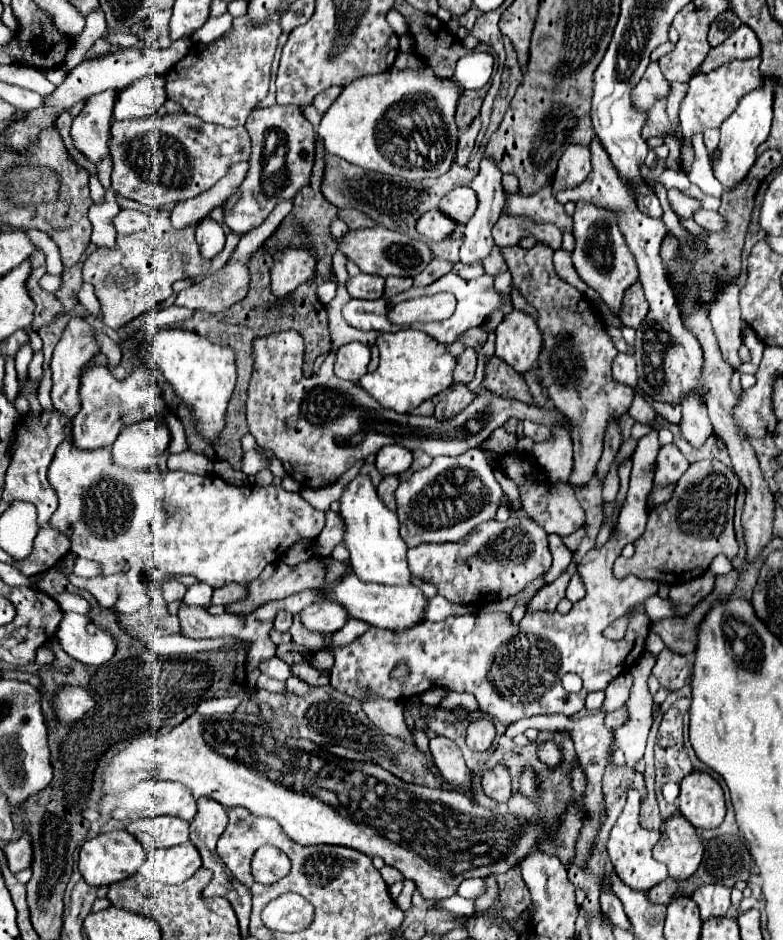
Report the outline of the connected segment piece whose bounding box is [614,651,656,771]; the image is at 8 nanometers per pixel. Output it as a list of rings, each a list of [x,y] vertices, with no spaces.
[[[644,651],[644,655],[640,655],[640,659],[636,659],[636,663],[630,667],[630,671],[634,671],[632,673],[634,685],[630,691],[630,699],[626,701],[630,721],[614,731],[616,745],[624,751],[626,763],[632,771],[636,771],[636,763],[644,755],[646,737],[648,737],[648,731],[652,725],[652,711],[650,711],[652,695],[648,691],[646,679],[648,679],[648,671],[652,671],[654,663],[656,663],[656,655],[652,655],[650,651]]]

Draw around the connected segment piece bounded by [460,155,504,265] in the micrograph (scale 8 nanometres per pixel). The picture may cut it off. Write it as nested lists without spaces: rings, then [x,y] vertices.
[[[488,155],[482,157],[480,163],[480,171],[478,175],[472,179],[470,187],[476,191],[478,195],[478,209],[472,215],[472,219],[466,223],[466,231],[464,231],[464,243],[460,249],[460,261],[466,265],[474,265],[478,261],[484,261],[492,249],[494,249],[494,239],[490,235],[490,229],[494,227],[494,223],[498,221],[502,207],[504,207],[504,189],[502,189],[502,171],[498,167],[496,161],[492,161]]]

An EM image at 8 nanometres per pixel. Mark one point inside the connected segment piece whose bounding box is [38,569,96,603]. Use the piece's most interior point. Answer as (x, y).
(52, 582)

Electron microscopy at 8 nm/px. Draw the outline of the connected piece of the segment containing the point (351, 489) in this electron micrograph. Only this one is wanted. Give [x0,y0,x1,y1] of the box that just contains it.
[340,475,412,585]

